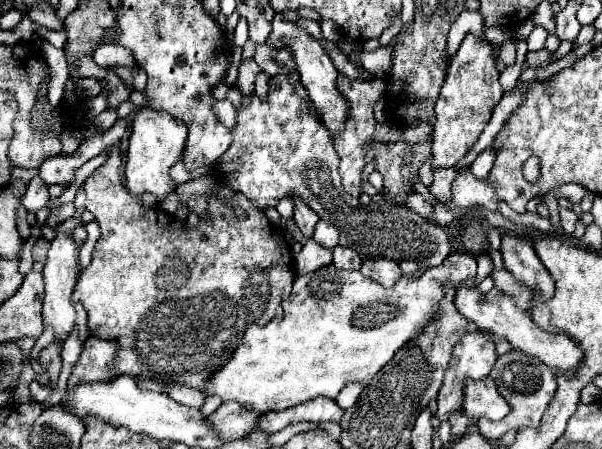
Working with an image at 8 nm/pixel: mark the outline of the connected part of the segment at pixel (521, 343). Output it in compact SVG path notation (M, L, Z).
M462 282L456 290L454 304L466 320L472 320L480 328L506 338L512 344L514 350L520 350L522 354L528 354L528 356L534 356L534 358L542 360L554 372L560 370L560 372L572 374L578 368L580 360L582 360L582 350L566 334L548 334L548 332L544 332L540 326L534 324L534 320L530 318L530 314L526 310L516 306L516 300L510 294L500 292L496 286L490 292L480 292L478 288L470 288Z

